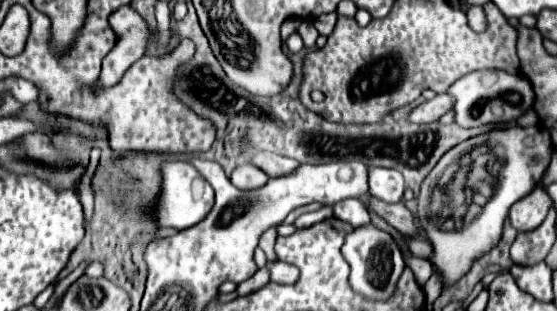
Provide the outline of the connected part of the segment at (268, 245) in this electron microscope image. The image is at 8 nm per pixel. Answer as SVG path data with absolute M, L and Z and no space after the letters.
M270 228L270 230L266 230L266 232L262 234L262 238L260 238L260 248L264 250L268 262L274 262L274 260L276 260L276 254L274 254L274 242L276 242L276 230Z

